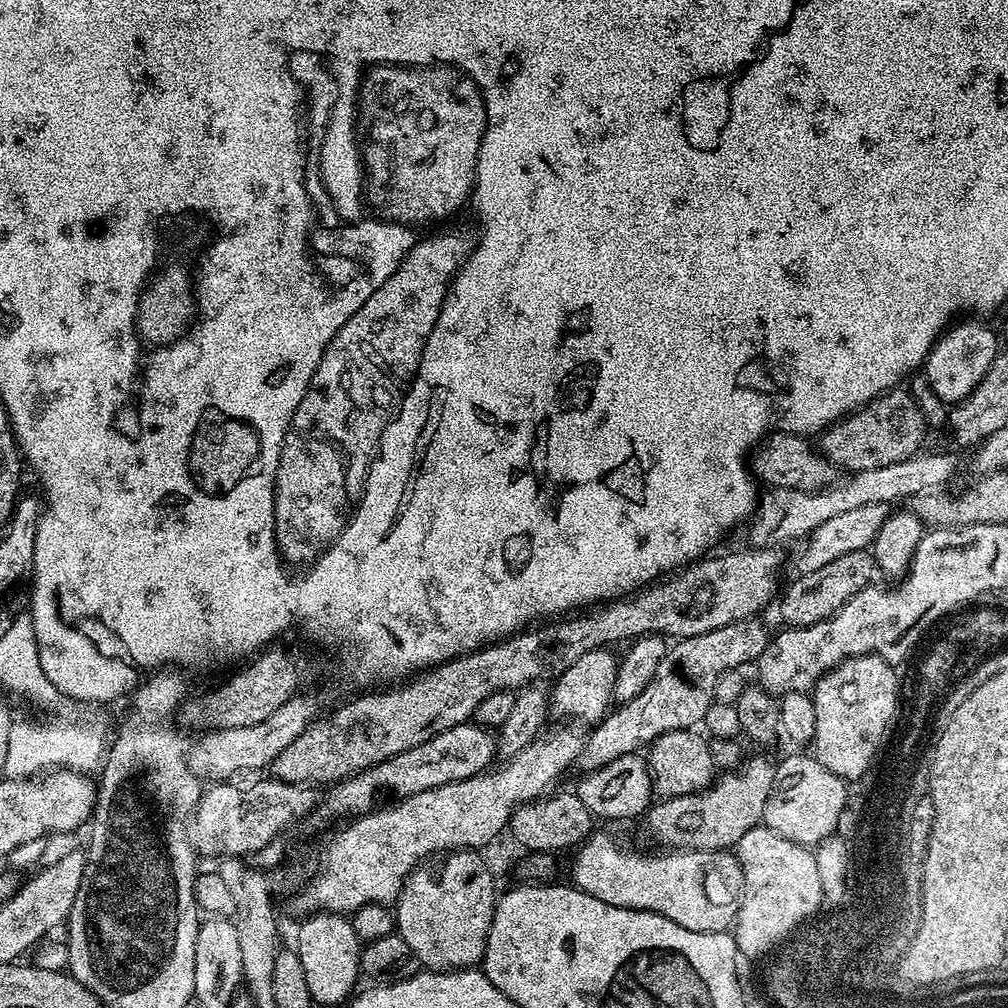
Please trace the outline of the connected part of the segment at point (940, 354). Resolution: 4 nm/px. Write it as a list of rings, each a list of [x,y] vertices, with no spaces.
[[[964,318],[946,328],[928,352],[923,365],[922,370],[926,372],[935,396],[948,406],[963,401],[974,391],[1000,351],[1000,343],[998,344],[993,330],[978,320],[981,319]]]

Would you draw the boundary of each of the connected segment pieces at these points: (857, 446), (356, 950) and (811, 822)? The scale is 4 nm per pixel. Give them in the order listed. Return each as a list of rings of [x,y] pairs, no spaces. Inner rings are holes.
[[[897,386],[890,392],[876,397],[870,403],[859,408],[857,412],[850,416],[843,417],[836,421],[835,424],[825,428],[819,437],[819,451],[837,469],[844,470],[849,468],[849,473],[855,473],[866,470],[874,470],[878,467],[891,466],[895,463],[902,462],[903,459],[909,459],[921,451],[920,443],[924,440],[924,412],[916,408],[916,400],[908,392],[903,392],[903,387]]]
[[[317,912],[305,920],[308,921],[296,932],[295,947],[299,951],[302,968],[306,970],[306,984],[310,986],[313,1001],[317,1005],[347,1001],[357,991],[356,979],[362,976],[362,942],[354,934],[351,919],[339,912]]]
[[[822,764],[820,774],[812,774],[814,778],[804,778],[800,772],[802,770],[776,770],[776,782],[770,790],[770,798],[766,798],[762,824],[795,844],[817,846],[840,828],[839,815],[846,802],[845,781],[833,773],[826,774]]]

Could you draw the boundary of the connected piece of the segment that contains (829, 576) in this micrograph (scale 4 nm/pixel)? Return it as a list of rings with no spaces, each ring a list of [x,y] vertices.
[[[854,550],[850,554],[842,554],[842,558],[834,558],[834,562],[822,566],[822,570],[814,570],[805,576],[796,576],[793,584],[785,592],[783,589],[778,600],[780,616],[785,620],[783,623],[790,628],[801,628],[830,618],[838,610],[842,610],[842,606],[846,606],[846,602],[850,602],[854,594],[858,594],[864,587],[873,583],[877,572],[871,551]]]

